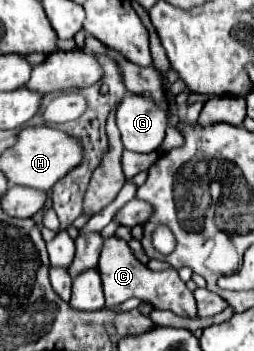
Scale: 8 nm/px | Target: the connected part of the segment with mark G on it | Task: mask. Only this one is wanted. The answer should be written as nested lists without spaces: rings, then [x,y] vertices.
[[[130,93],[122,99],[116,111],[116,123],[122,133],[124,149],[136,151],[136,153],[150,153],[150,151],[158,151],[164,139],[164,131],[168,127],[168,117],[166,117],[166,111],[162,111],[162,107],[154,103],[154,99],[146,99],[146,95]]]

